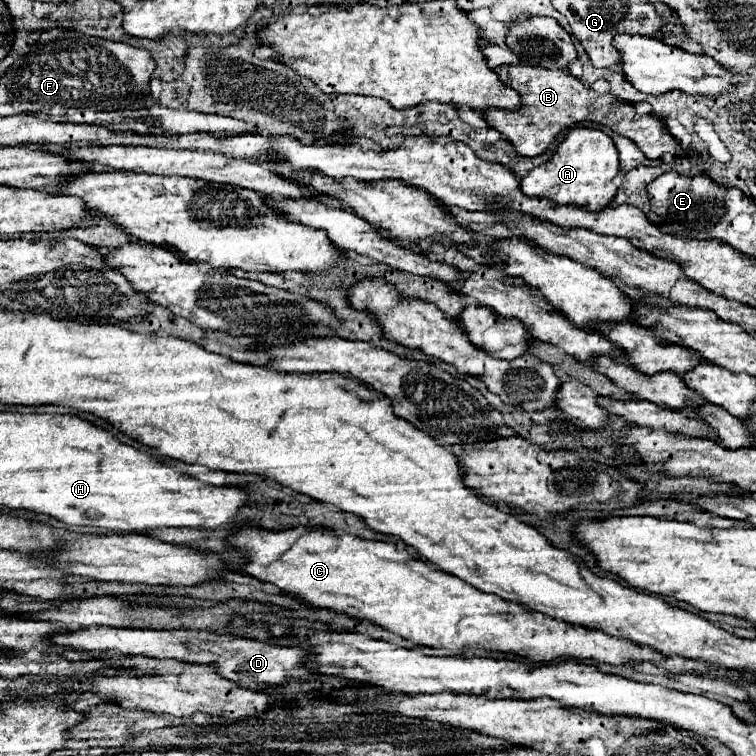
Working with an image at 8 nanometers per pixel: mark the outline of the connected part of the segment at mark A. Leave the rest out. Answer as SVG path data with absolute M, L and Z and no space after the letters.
M573 128L559 144L549 162L533 168L521 178L521 190L533 198L547 198L559 206L581 206L587 210L605 208L615 192L615 176L619 174L619 158L613 140L597 128Z

